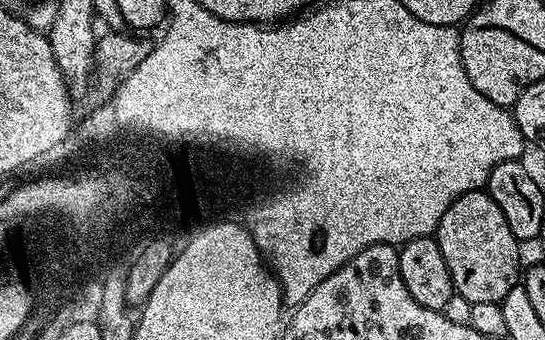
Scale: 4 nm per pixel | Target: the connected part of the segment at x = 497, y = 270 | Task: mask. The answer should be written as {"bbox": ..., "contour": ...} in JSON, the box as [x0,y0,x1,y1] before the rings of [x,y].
{"bbox":[436,191,520,303],"contour":[[[475,191],[454,200],[452,207],[448,207],[440,219],[436,240],[444,255],[444,263],[448,263],[454,292],[464,295],[464,299],[470,303],[500,303],[504,295],[508,295],[508,291],[519,284],[520,243],[504,220],[504,211],[496,207],[489,193]]]}

